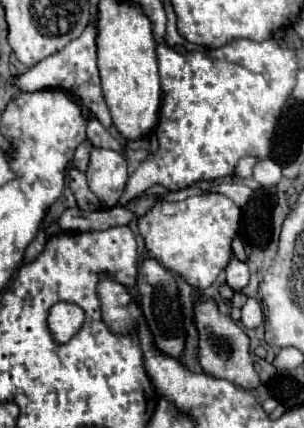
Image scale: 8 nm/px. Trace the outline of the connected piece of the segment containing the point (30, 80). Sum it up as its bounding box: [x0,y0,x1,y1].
[16,26,112,128]

